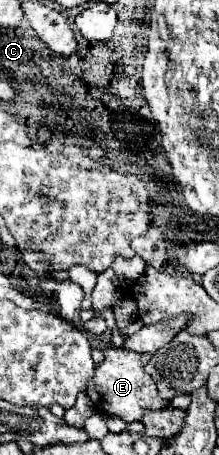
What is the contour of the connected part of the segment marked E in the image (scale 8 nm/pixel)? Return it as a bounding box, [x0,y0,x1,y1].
[87,348,169,422]

